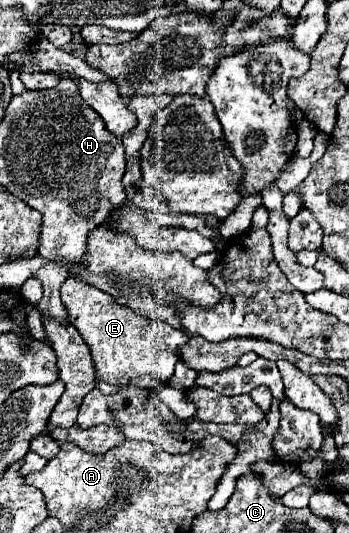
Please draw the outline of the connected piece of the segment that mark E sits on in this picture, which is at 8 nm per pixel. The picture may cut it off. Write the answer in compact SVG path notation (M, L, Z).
M67 278L61 286L61 302L67 306L69 322L79 330L83 340L87 342L95 370L107 382L115 382L115 378L139 378L143 374L151 374L155 378L167 380L173 374L177 364L177 348L187 342L187 334L175 330L159 320L149 320L139 314L133 314L125 306L115 304L115 300L101 290L93 290L81 280Z

